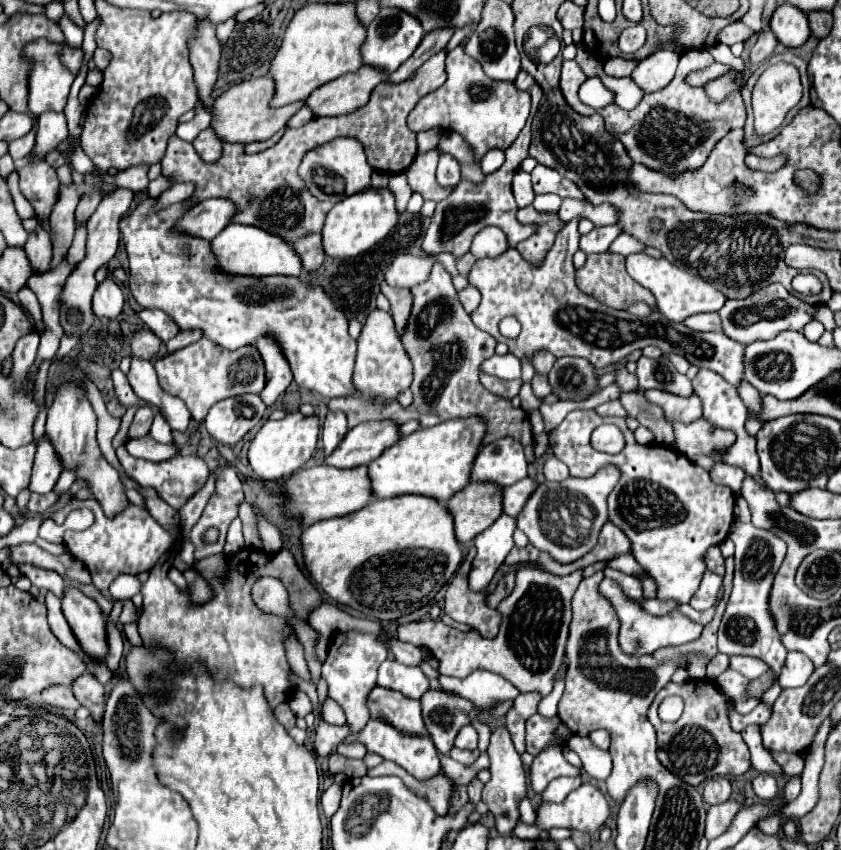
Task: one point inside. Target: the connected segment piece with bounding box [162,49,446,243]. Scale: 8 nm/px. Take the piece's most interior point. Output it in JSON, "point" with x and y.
{"point":[267,192]}

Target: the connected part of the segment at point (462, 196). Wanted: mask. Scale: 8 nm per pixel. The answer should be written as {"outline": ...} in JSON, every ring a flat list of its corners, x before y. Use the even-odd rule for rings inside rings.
{"outline":[[524,69,518,73,514,83,516,83,516,87,526,89,531,95,531,112,526,127,520,131,518,139,506,149,506,161,498,171,488,173,484,177,484,181,480,181,478,185,462,177,462,181,454,187,454,191,436,205,436,211,430,219,430,227,428,227,428,231,424,235,424,241,422,241,422,251,424,253,428,253,428,255,450,253,454,259,460,259,462,255,468,253,472,235,486,225,500,227,506,233,506,239,508,239,510,247,516,247,518,241,528,239,528,225,520,225,516,221,516,201,514,201,514,195,512,195,512,177,514,177,516,169,520,167,520,163,528,157,528,149,530,149,530,141,532,141,530,123,533,121,544,93,542,93,540,85,534,81,534,77,530,73,526,73]]}

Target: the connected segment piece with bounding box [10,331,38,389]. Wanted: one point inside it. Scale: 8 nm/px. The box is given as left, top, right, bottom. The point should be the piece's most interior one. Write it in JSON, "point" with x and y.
{"point":[25,351]}

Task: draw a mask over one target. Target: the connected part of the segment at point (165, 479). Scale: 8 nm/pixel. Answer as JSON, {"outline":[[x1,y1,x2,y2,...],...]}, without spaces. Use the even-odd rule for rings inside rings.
{"outline":[[118,447,116,451,124,471,136,479,142,487,152,487,158,491,158,495,174,509,182,507,186,503,186,499,190,499,208,479,208,467,206,463,196,457,196,455,190,455,190,457,184,457,184,455,178,455,178,457,172,457,168,461,160,461,160,463,154,463,154,461,146,461,146,459,136,459,132,457,124,447]]}

